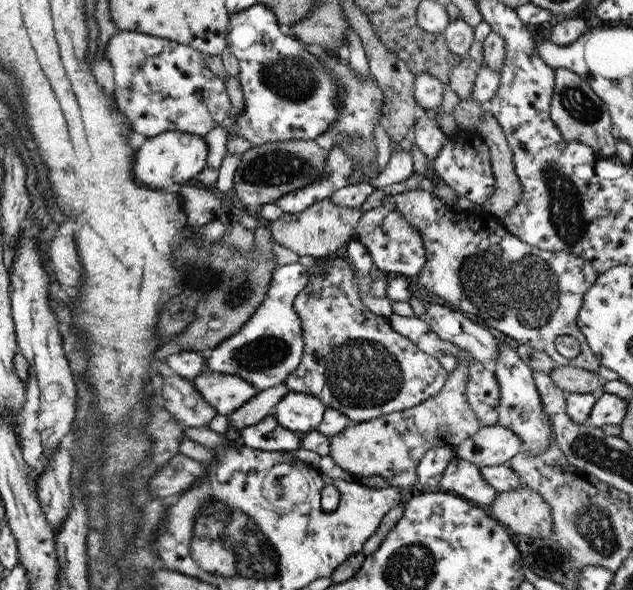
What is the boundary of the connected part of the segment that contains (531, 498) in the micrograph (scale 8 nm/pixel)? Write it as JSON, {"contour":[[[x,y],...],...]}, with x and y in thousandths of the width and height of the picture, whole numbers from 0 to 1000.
{"contour":[[[826,817],[820,827],[785,834],[771,868],[788,883],[804,902],[861,912],[870,908],[870,866],[858,842]]]}

